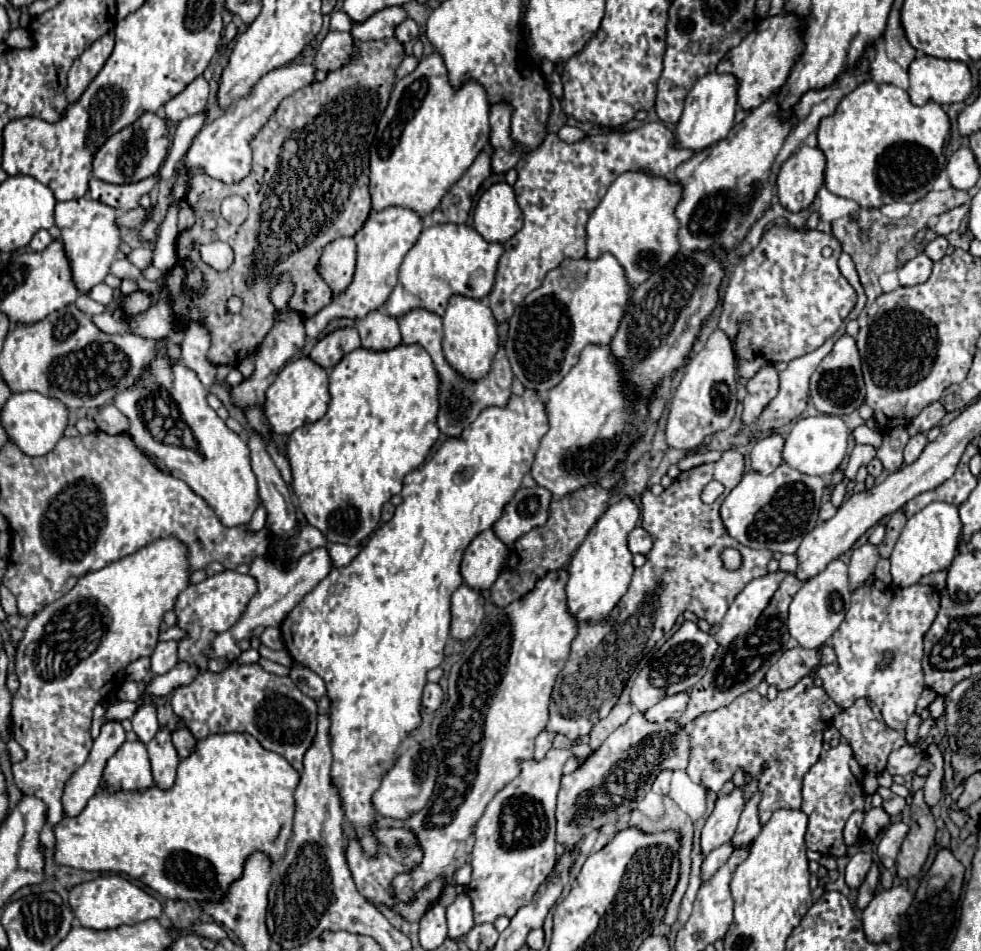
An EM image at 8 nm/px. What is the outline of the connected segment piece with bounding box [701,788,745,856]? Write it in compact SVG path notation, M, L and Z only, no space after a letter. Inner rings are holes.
M735 788L729 796L721 796L715 804L715 810L705 820L701 830L701 854L709 854L721 844L729 842L735 834L735 826L739 822L739 814L743 812L743 794L741 788Z

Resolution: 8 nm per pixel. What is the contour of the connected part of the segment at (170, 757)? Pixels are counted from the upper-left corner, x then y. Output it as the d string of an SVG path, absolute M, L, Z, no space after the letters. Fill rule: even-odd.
M159 728L155 738L147 744L149 758L151 758L151 768L153 768L153 778L157 786L173 786L175 782L175 770L179 766L179 756L171 740L171 730L169 728Z

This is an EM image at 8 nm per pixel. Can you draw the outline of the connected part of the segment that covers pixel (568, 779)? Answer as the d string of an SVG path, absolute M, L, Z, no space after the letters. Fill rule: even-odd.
M635 712L625 724L621 724L613 734L609 734L601 748L591 752L589 758L573 774L561 778L555 818L557 818L557 842L563 846L563 850L573 852L591 830L595 830L597 826L605 826L609 822L617 822L621 816L633 812L637 804L645 798L645 794L651 790L651 784L661 770L685 770L689 762L689 744L691 744L689 732L683 726L679 726L675 718L657 724L645 720L643 712Z

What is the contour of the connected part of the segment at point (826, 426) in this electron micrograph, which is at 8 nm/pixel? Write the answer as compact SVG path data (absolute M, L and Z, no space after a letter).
M819 414L813 418L801 418L785 438L783 462L803 474L829 476L837 470L837 466L843 462L847 454L847 436L849 428L839 416Z

